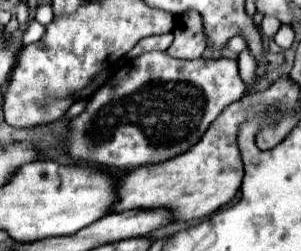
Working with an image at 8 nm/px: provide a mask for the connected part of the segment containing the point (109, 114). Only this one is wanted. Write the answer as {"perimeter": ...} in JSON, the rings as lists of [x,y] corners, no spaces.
{"perimeter":[[[148,52],[128,62],[92,94],[86,110],[70,124],[66,150],[84,164],[108,168],[164,162],[192,148],[220,112],[244,94],[236,60],[178,60],[166,52]]]}

